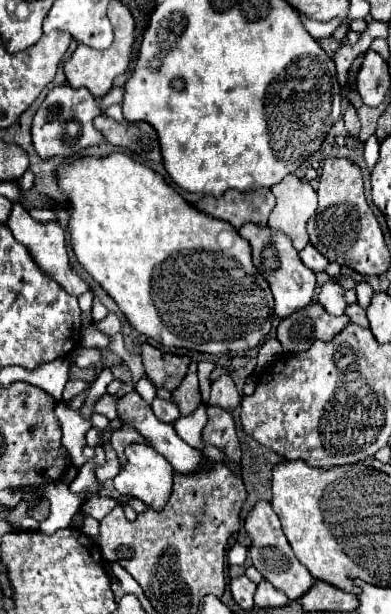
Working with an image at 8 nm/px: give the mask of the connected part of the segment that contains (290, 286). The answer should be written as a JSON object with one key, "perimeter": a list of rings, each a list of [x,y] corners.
{"perimeter":[[[245,223],[239,229],[239,235],[249,241],[251,249],[253,249],[253,263],[257,265],[261,275],[271,285],[271,291],[275,297],[275,315],[279,319],[285,319],[291,313],[303,309],[313,299],[317,283],[315,283],[315,273],[303,265],[303,261],[299,259],[295,247],[291,243],[291,239],[285,233],[279,233],[267,225],[261,227],[255,223]]]}

